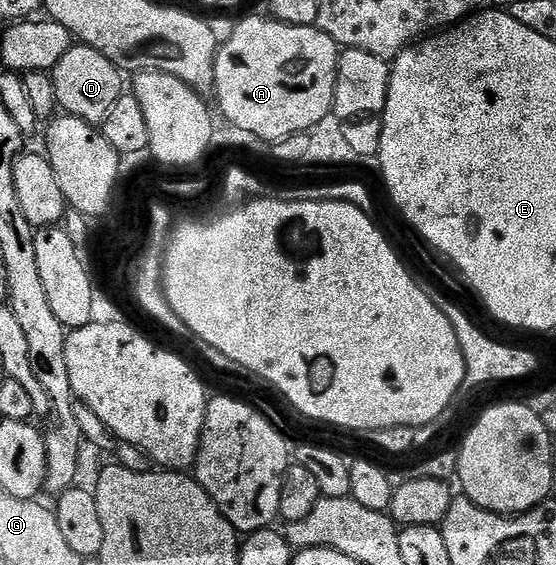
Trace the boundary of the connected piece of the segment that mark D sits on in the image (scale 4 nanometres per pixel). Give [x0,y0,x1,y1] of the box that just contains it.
[49,45,125,125]

